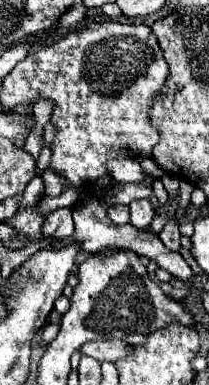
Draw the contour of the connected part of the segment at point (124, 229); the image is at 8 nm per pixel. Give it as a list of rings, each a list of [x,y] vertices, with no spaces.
[[[87,199],[83,201],[81,205],[77,205],[72,211],[72,217],[74,221],[75,230],[73,235],[69,239],[57,239],[53,243],[49,243],[49,247],[67,247],[69,243],[77,243],[81,247],[81,251],[93,255],[101,249],[109,249],[109,247],[121,247],[121,249],[129,249],[129,251],[135,251],[137,255],[145,255],[149,259],[153,259],[161,269],[169,271],[173,277],[181,279],[181,281],[187,281],[193,277],[189,265],[185,263],[185,259],[179,255],[179,253],[173,253],[169,251],[161,239],[153,237],[153,235],[145,235],[141,231],[137,231],[133,225],[113,225],[111,219],[107,217],[107,203],[103,199]]]

